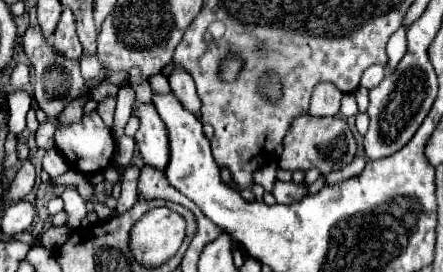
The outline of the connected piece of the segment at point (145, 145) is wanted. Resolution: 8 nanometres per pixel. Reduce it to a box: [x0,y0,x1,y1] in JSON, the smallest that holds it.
[134,101,170,171]

